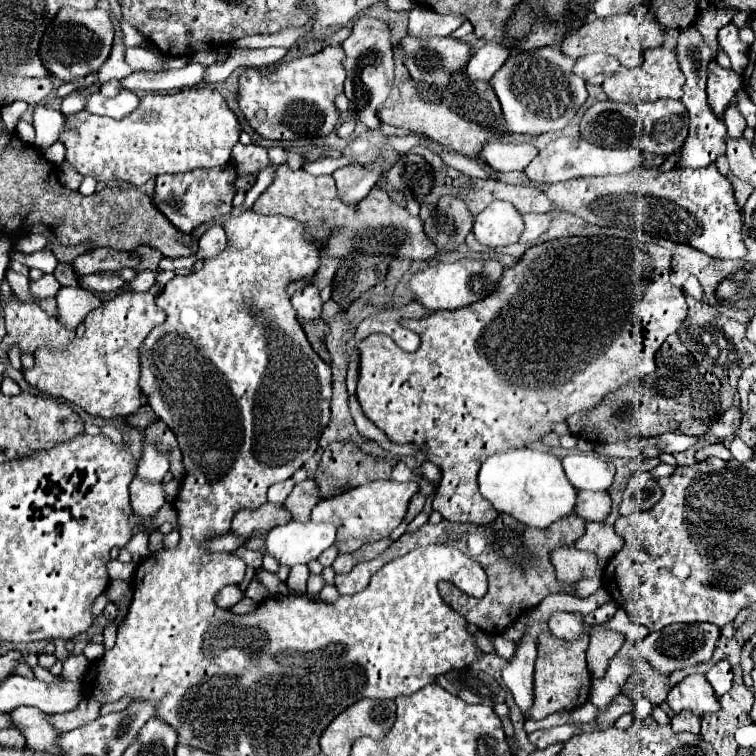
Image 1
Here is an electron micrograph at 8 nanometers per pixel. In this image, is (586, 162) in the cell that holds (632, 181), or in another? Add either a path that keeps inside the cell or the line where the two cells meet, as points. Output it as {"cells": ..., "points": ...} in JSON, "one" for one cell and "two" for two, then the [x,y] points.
{"cells":"two","points":[[537,185],[538,183],[556,184],[586,177],[621,175],[641,165]]}

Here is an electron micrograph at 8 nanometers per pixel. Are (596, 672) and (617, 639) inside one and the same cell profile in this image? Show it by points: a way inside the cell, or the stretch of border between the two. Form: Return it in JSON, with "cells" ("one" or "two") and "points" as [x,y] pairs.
{"cells":"one","points":[[597,655]]}

